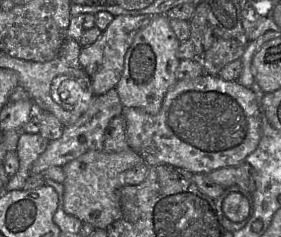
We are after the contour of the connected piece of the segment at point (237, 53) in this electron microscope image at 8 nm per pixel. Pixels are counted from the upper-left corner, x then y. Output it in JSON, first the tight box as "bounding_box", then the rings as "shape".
{"bounding_box":[200,38,245,75],"shape":[[[216,38],[200,60],[205,73],[218,75],[227,64],[242,57],[245,47],[236,40]]]}

